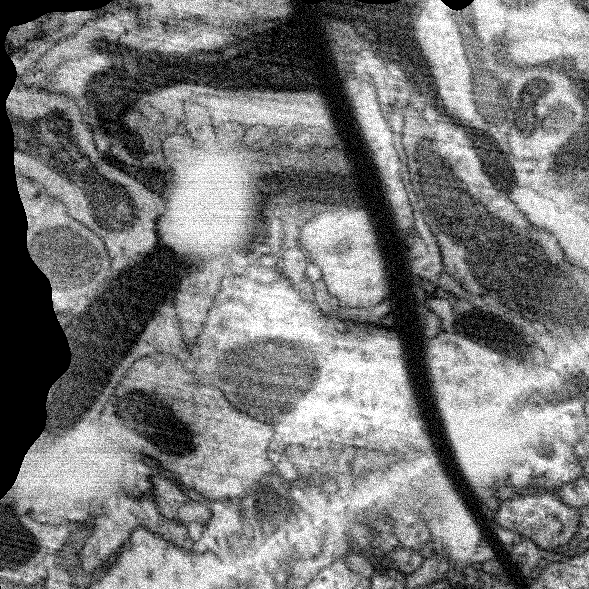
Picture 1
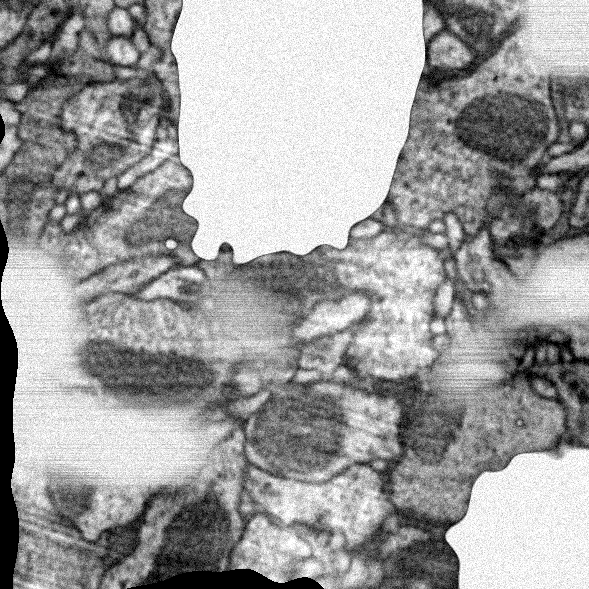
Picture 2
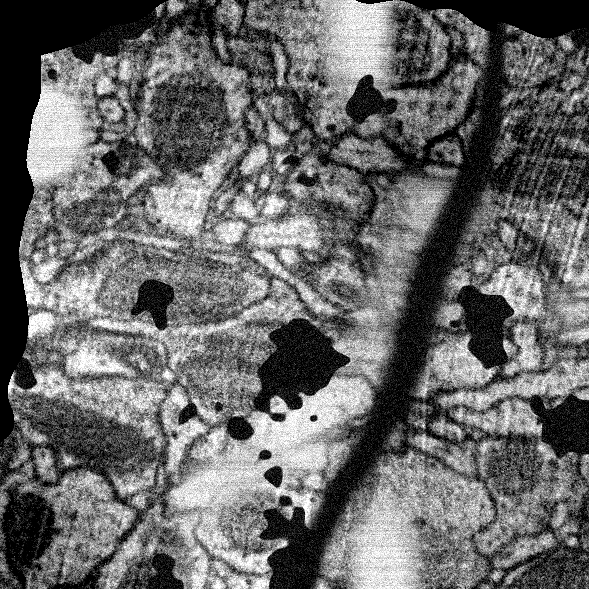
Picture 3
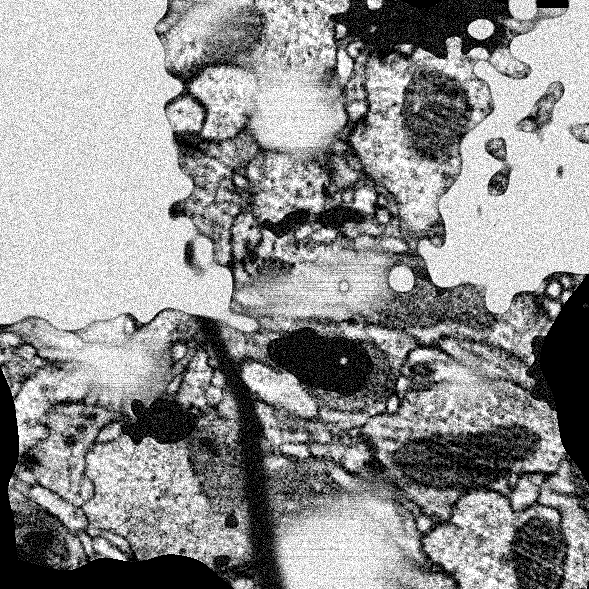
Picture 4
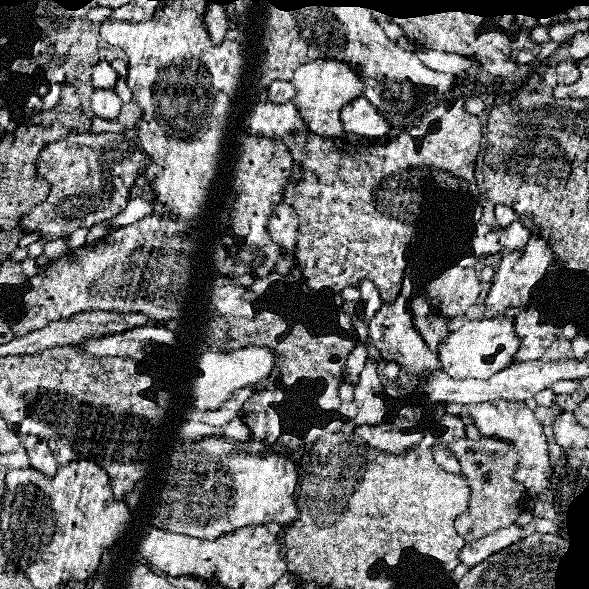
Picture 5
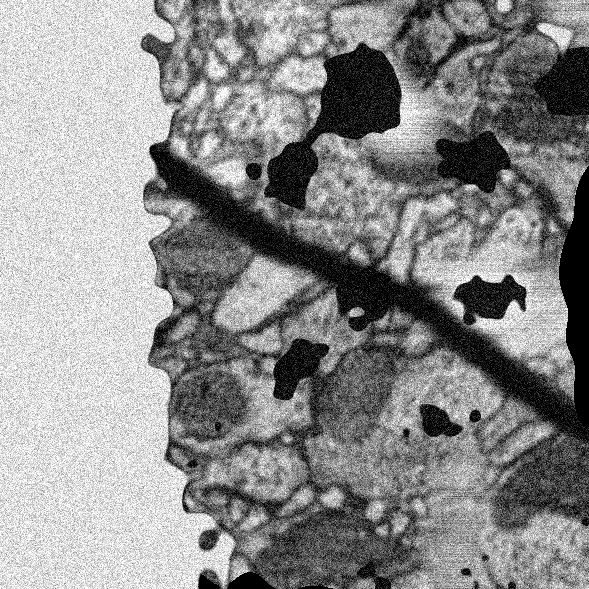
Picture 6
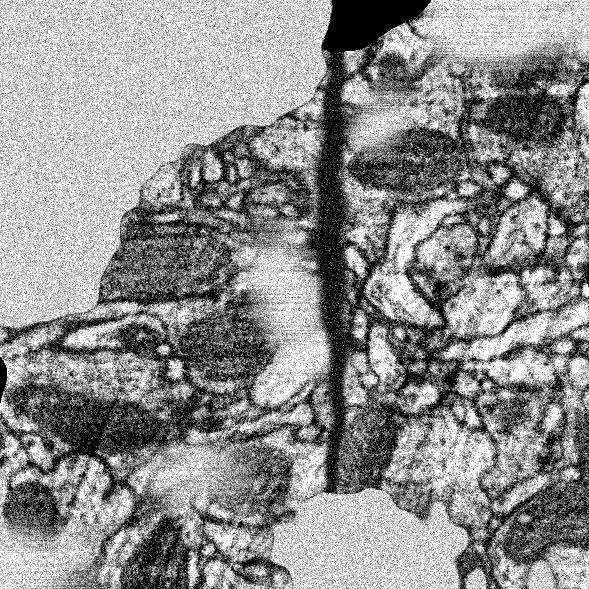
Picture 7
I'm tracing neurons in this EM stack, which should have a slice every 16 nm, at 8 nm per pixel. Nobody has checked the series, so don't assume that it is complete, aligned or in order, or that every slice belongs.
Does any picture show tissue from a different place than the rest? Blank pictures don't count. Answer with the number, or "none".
1

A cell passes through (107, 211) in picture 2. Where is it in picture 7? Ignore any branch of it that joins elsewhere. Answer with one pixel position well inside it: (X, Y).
(126, 258)

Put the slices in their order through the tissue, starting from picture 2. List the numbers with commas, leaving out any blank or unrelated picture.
2, 4, 5, 7, 6, 3

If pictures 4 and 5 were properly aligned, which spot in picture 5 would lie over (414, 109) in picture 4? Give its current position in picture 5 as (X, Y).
(202, 93)

